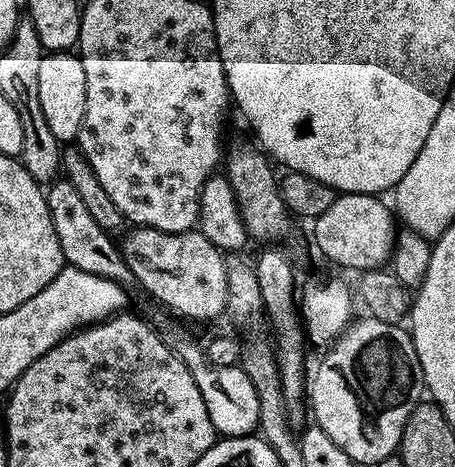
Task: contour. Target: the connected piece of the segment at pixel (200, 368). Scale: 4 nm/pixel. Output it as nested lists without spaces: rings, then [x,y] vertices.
[[[156,308],[150,317],[150,325],[159,334],[175,354],[192,370],[194,384],[198,384],[198,392],[202,392],[202,401],[206,404],[206,412],[210,415],[210,424],[214,424],[220,438],[246,438],[255,435],[258,430],[258,396],[254,393],[254,384],[250,384],[250,376],[246,376],[239,364],[235,366],[216,366],[205,354],[205,347],[192,339],[187,325],[181,324],[171,313]]]

